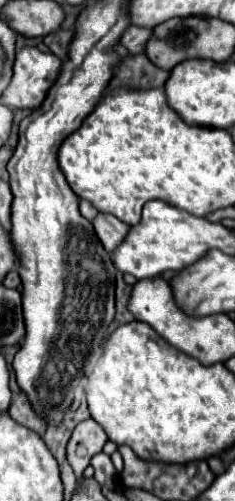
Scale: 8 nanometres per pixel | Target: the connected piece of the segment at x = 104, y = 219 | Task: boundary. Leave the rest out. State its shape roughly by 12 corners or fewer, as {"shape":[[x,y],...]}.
{"shape":[[99,213],[93,227],[107,251],[123,241],[129,225]]}

